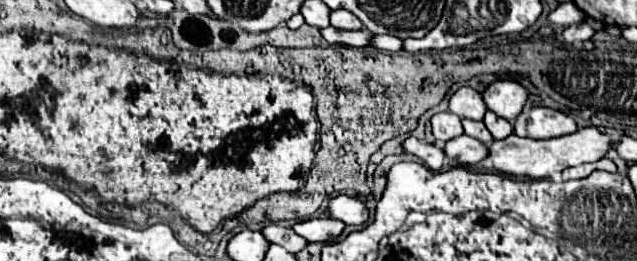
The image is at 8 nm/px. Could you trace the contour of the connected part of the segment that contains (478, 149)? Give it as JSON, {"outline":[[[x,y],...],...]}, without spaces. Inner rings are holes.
{"outline":[[[459,135],[457,139],[451,139],[445,145],[445,155],[449,159],[455,159],[457,163],[475,165],[475,163],[483,161],[489,155],[489,147],[485,143],[481,143],[479,139],[473,139],[473,137],[467,137],[467,135]]]}

